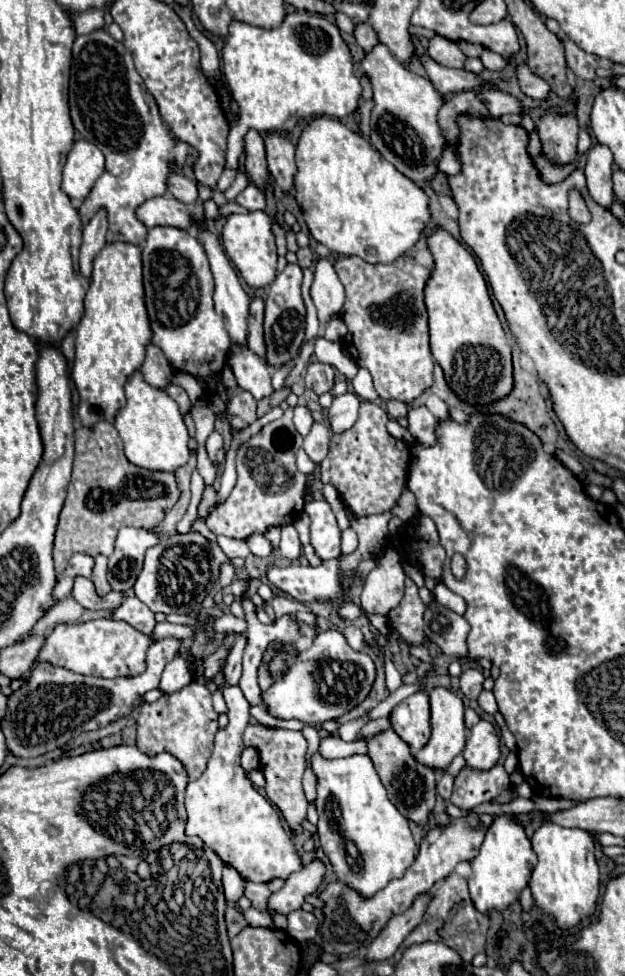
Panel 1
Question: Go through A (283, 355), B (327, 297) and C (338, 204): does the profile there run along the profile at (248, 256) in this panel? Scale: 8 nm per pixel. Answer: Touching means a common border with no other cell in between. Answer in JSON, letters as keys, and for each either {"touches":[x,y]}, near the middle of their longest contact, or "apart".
{"A":{"touches":[272,282]},"B":"apart","C":"apart"}

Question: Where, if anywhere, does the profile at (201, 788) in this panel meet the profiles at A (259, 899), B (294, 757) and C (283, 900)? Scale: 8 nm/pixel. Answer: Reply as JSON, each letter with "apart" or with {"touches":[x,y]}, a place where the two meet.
{"A":{"touches":[255,882]},"B":{"touches":[280,815]},"C":{"touches":[294,872]}}

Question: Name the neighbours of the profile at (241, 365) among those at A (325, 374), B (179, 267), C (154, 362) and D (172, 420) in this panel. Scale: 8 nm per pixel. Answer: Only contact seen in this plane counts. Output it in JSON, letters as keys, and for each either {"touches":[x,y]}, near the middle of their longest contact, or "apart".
{"A":"apart","B":{"touches":[228,354]},"C":"apart","D":"apart"}

